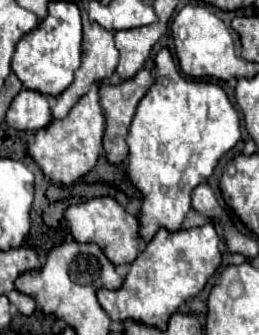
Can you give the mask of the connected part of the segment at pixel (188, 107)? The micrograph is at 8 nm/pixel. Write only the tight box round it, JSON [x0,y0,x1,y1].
[128,49,240,243]

